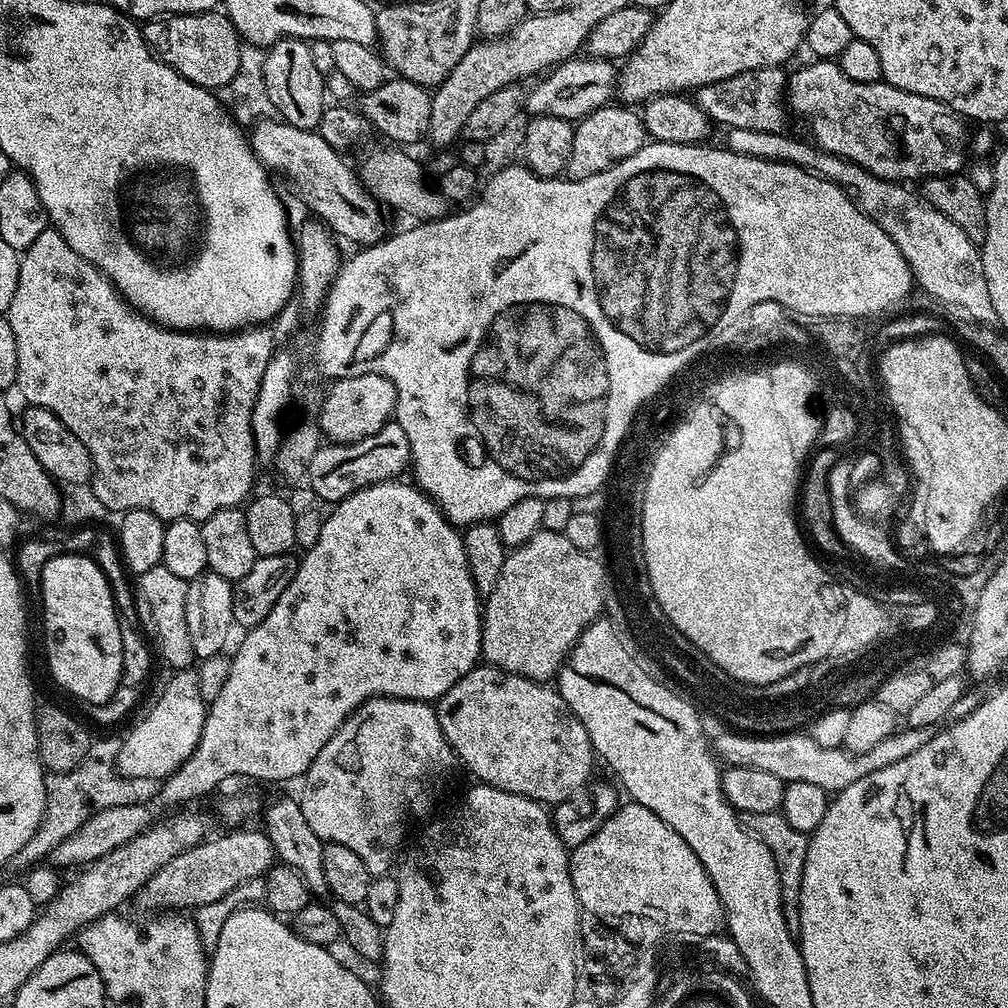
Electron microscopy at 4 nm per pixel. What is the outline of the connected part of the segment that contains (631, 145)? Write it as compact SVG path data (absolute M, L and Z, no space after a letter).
M620 102L603 104L589 116L583 116L574 127L574 146L570 150L567 179L594 178L594 174L602 174L602 170L630 158L630 154L638 154L649 140L643 115L635 107Z

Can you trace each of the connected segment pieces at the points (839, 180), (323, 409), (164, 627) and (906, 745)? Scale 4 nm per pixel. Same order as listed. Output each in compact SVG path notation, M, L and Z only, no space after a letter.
M729 128L723 133L723 143L728 151L742 154L750 158L762 158L770 162L782 162L790 166L798 166L802 170L812 172L816 176L834 182L848 193L848 196L866 218L870 218L902 250L902 258L912 271L912 279L937 305L949 304L952 308L961 308L967 319L978 324L989 326L997 323L994 302L990 302L990 290L986 286L984 273L984 257L981 249L946 214L934 210L927 204L923 196L912 192L911 187L894 180L883 180L870 170L842 158L838 154L830 154L822 150L811 139L799 140L796 136L788 136L787 131L767 132L766 130L742 130Z
M362 374L361 376L341 376L333 379L328 393L323 393L320 401L318 419L321 433L333 444L349 444L358 442L370 434L378 434L382 426L393 419L396 411L396 391L394 386L378 374Z
M162 562L150 570L139 573L134 580L136 609L140 615L144 635L150 641L155 655L159 659L161 656L172 670L191 669L197 659L196 652L192 649L194 637L190 634L190 626L186 626L187 589L188 581L178 578L178 574L166 570L166 566Z
M901 727L890 733L873 749L865 752L849 752L847 748L827 748L818 746L811 734L803 731L794 733L787 739L741 739L741 737L721 737L715 735L714 751L729 768L753 768L766 770L774 774L774 778L790 782L814 782L814 786L822 786L822 790L835 794L846 790L846 786L854 786L858 778L866 778L874 770L883 770L885 766L894 766L894 762L902 762L902 758L910 758L914 750L922 750L930 738L936 736L936 728Z

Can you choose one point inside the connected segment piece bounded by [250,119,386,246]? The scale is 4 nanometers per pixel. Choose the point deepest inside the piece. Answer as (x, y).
(331, 189)

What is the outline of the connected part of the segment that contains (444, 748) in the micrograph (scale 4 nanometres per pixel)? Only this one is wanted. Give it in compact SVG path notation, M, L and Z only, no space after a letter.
M375 696L354 709L346 718L346 722L342 722L342 726L338 726L334 738L330 738L330 742L326 742L326 746L322 746L322 750L318 750L318 758L314 758L314 762L302 777L304 789L298 793L302 814L306 814L306 822L310 822L310 827L314 829L314 834L318 834L320 840L329 844L341 844L350 850L354 850L354 854L358 854L358 858L362 858L362 862L366 862L368 873L374 878L380 878L383 872L391 870L392 859L395 858L396 851L399 850L400 843L404 840L404 831L407 830L408 823L415 816L424 816L431 810L432 803L436 800L436 783L443 778L444 771L451 764L454 764L453 750L446 742L446 734L442 732L442 726L438 724L436 709L429 701Z

